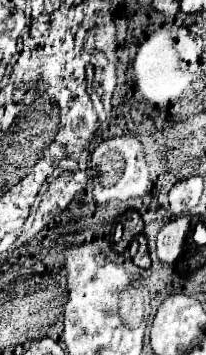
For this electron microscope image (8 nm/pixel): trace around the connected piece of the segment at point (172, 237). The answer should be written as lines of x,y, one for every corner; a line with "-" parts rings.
186,215
174,217
162,225
156,237
156,249
158,249
160,261
174,263
180,257
188,229
190,229
190,217

